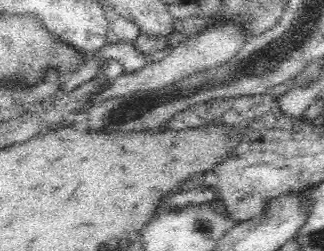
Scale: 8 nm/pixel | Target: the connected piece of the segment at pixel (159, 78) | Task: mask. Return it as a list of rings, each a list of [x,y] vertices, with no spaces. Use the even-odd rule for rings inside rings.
[[[212,23],[205,26],[199,33],[182,41],[177,48],[174,48],[166,58],[160,61],[148,62],[147,65],[130,74],[123,73],[119,77],[108,81],[88,102],[87,106],[100,104],[108,98],[116,98],[132,94],[134,92],[150,92],[166,88],[174,82],[184,80],[186,76],[196,72],[202,72],[210,68],[227,64],[243,48],[247,40],[246,33],[238,23]]]

